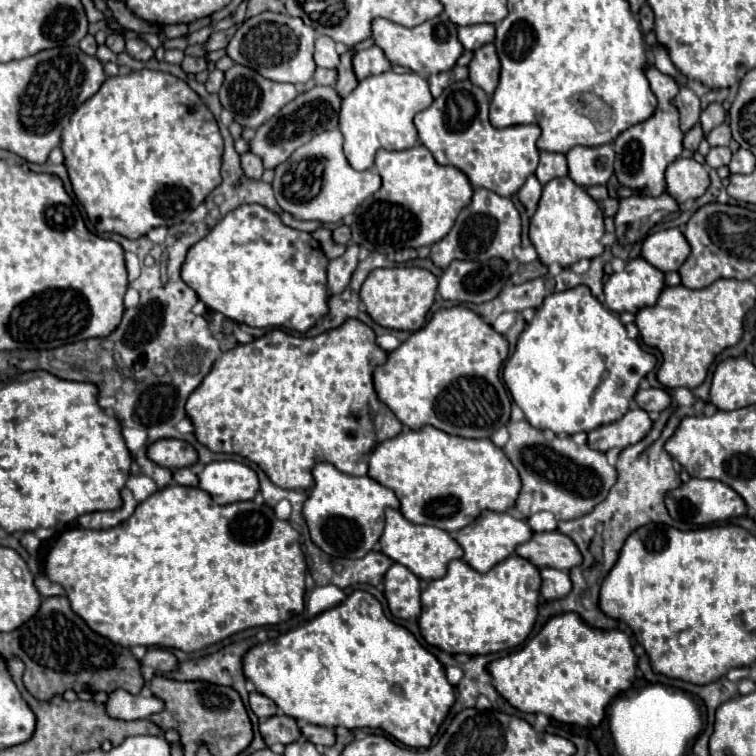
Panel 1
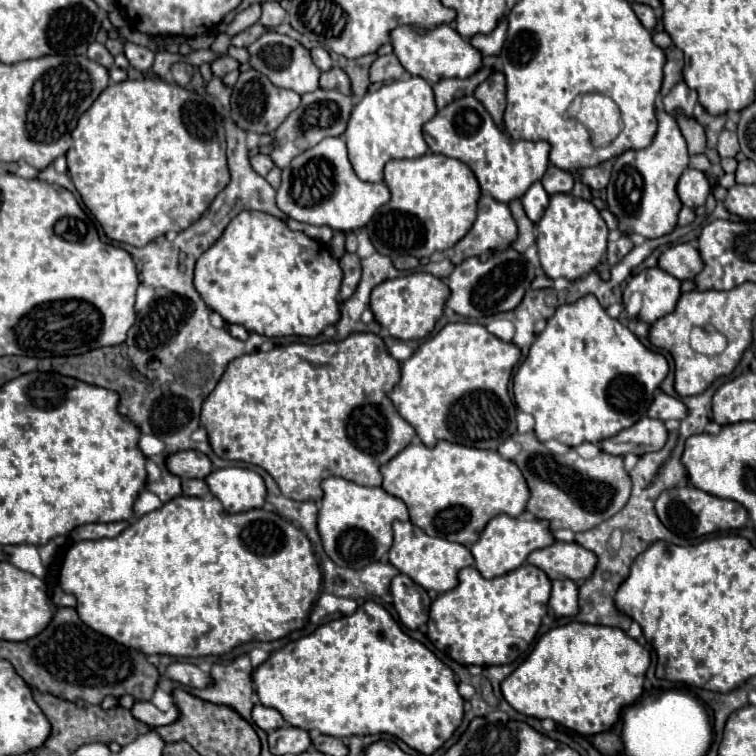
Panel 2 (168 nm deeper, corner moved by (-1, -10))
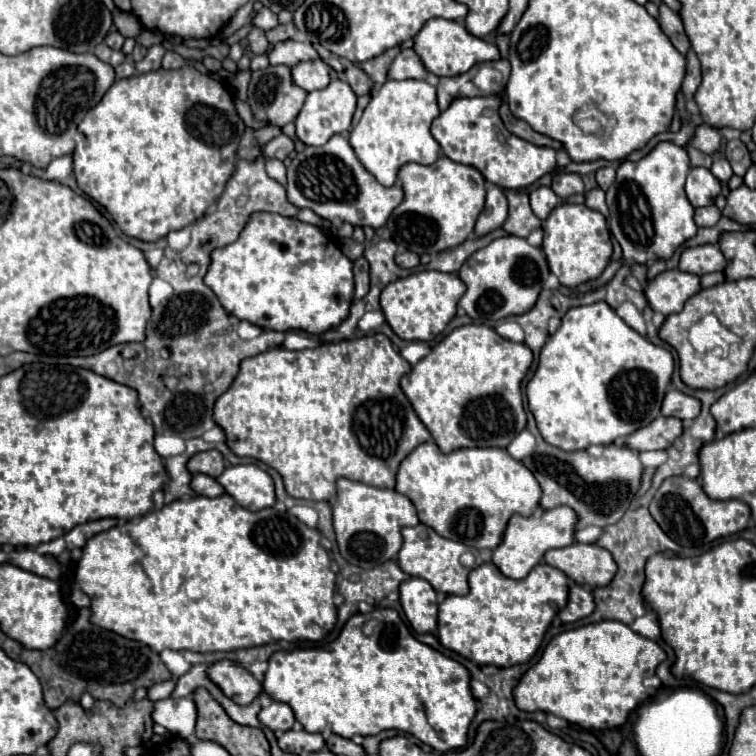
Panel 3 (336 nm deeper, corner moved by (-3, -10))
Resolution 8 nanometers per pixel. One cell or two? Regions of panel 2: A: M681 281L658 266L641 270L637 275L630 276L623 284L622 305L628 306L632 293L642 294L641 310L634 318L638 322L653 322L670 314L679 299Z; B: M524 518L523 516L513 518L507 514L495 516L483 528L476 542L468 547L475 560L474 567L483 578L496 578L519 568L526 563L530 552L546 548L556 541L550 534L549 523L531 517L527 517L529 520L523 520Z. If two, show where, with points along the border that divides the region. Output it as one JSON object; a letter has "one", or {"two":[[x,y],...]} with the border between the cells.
{"A":"one","B":"one"}

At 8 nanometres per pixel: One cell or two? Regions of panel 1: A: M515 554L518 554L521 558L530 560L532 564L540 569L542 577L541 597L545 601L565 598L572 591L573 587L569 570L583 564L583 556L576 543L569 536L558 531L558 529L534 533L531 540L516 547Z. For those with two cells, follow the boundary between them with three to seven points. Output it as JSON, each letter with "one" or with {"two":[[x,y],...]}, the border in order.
{"A":{"two":[[540,569],[542,567],[555,567],[568,571]]}}

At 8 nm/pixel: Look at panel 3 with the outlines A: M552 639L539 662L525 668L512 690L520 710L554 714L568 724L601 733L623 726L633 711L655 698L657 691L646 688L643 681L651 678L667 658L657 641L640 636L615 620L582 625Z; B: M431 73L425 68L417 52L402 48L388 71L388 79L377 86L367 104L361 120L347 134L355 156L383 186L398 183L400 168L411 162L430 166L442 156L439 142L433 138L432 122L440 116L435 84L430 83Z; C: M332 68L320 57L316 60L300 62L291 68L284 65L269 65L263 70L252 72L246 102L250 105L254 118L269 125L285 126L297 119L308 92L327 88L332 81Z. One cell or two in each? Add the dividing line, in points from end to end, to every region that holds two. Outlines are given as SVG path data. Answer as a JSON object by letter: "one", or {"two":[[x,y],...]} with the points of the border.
{"A":"one","B":{"two":[[388,79],[425,78],[428,80]]},"C":{"two":[[292,68],[292,80],[307,93]]}}

